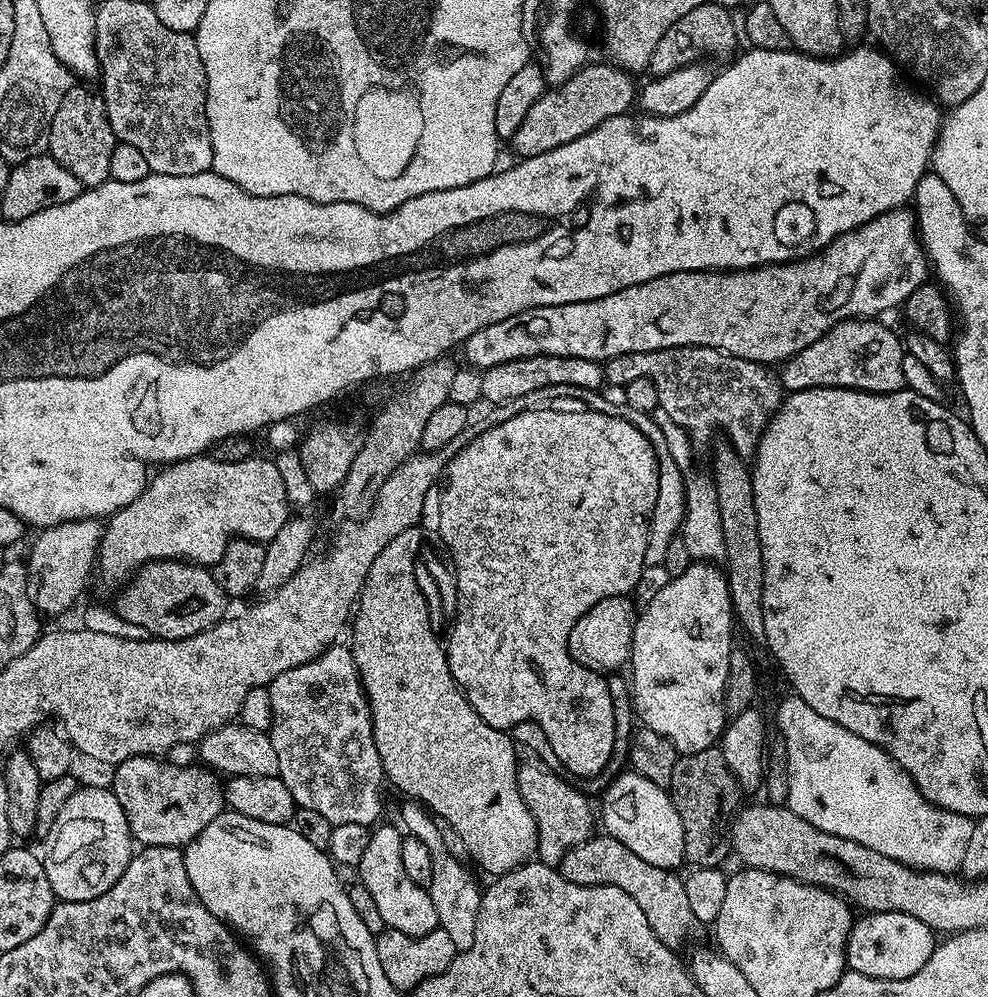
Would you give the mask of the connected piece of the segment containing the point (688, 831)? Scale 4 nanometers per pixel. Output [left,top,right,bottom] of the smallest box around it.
[670,747,742,868]

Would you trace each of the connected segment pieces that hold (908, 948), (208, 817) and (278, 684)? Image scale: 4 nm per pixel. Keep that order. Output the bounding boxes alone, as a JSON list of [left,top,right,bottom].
[[846,912,938,980],[110,756,226,848],[267,646,386,826]]

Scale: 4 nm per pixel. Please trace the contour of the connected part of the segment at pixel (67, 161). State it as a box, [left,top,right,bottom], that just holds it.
[47,86,117,188]

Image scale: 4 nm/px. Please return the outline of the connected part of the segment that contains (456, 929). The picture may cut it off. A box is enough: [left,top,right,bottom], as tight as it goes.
[400,802,482,950]

